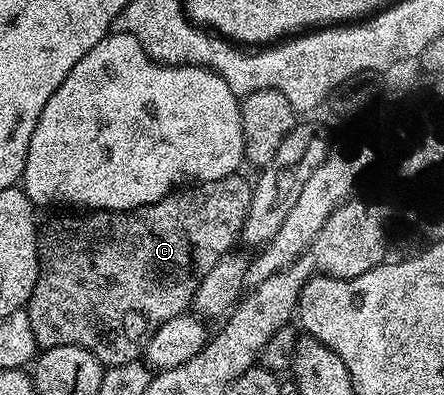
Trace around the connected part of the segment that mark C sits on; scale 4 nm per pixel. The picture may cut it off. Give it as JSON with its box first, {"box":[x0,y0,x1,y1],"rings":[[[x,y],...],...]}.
{"box":[25,172,252,367],"rings":[[[236,172],[221,180],[209,180],[198,184],[188,185],[188,190],[176,189],[166,194],[148,206],[138,206],[132,210],[92,210],[90,212],[71,212],[68,218],[55,218],[52,222],[42,223],[38,231],[39,239],[39,275],[33,288],[30,300],[25,307],[29,316],[29,324],[33,328],[36,347],[49,346],[80,346],[92,354],[104,367],[120,366],[126,362],[134,362],[144,353],[147,342],[161,328],[166,320],[173,320],[190,307],[191,297],[195,294],[197,284],[221,260],[221,256],[232,253],[231,245],[240,241],[245,216],[249,212],[252,183],[242,178],[242,173]]]}

